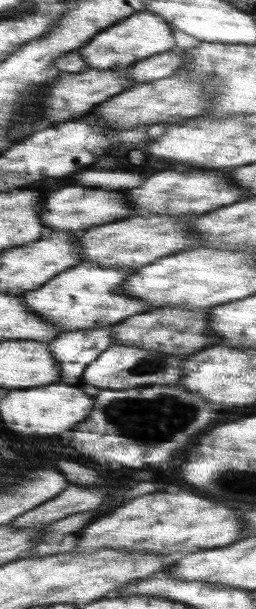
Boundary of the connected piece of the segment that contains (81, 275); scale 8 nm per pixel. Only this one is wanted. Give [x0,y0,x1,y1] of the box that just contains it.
[28,260,152,331]

